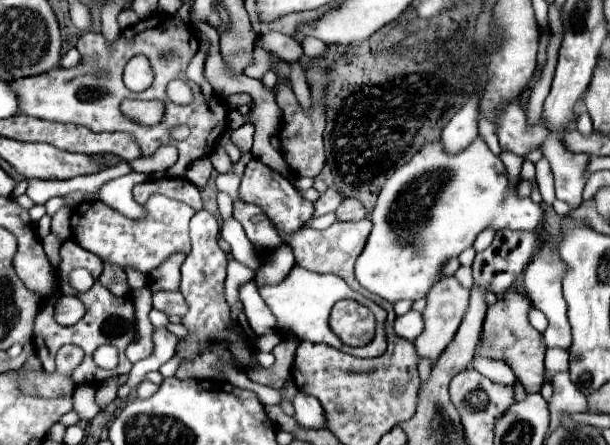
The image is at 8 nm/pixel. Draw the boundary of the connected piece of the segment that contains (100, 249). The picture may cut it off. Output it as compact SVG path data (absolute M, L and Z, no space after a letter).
M153 195L144 208L147 215L143 219L129 219L101 201L81 203L71 215L73 237L83 249L95 253L103 261L117 263L121 267L133 267L141 273L149 273L151 269L159 267L159 263L175 251L189 253L189 222L195 215L195 209L163 195Z

